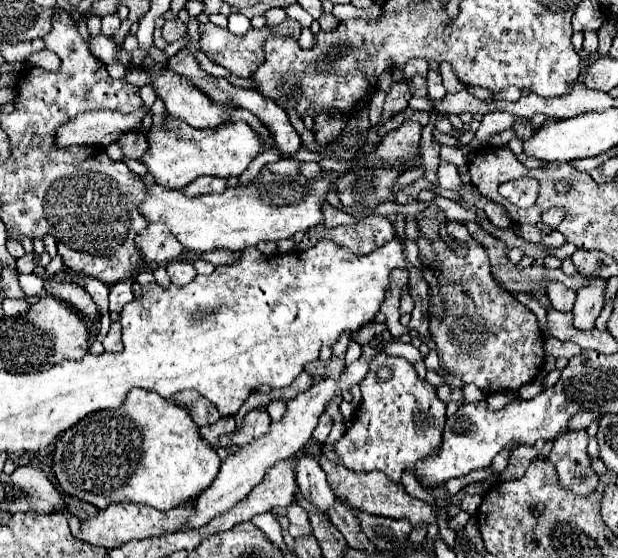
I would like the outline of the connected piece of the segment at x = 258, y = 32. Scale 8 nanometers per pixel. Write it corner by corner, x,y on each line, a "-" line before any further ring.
286,19
284,23
280,25
272,25
272,27
262,27
262,29
250,29
246,35
234,35
230,33
228,29
222,29
222,27
216,27
212,23
206,23
206,25
200,25
200,41
198,41
198,47
206,53
206,57
222,67
226,67
232,75
238,75
238,77
250,77
262,63
264,63
264,41
272,35
280,35
280,37
292,37
292,39
298,39
300,37
300,25
298,21
294,19

